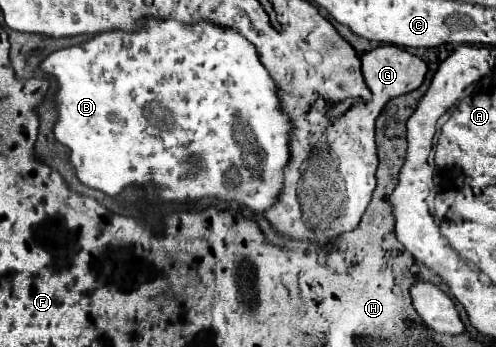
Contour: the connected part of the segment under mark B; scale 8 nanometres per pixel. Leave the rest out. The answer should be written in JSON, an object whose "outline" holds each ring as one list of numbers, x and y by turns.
{"outline":[[149,17,139,23,137,33,123,33,123,31,99,33,87,43,81,43,81,45,75,45,69,49,59,49,49,54,42,61,40,67,45,73,53,75,59,83,59,89,57,89,59,121,57,121,53,133,55,133,55,139,67,147,69,161,75,167,77,177,83,185,99,189,111,197,119,195,129,185,145,185,151,203,160,203,160,205,165,202,196,203,201,197,211,197,211,199,225,203,237,201,243,209,261,213,261,215,277,199,279,189,281,189,281,179,283,179,283,167,289,163,287,141,289,141,291,123,287,121,287,115,283,115,279,109,277,87,275,87,273,79,269,77,267,69,261,65,255,47,247,39,243,39,237,31,233,31,233,29,223,31,221,27,217,27,213,23,185,25,179,21,163,21,163,19]]}

